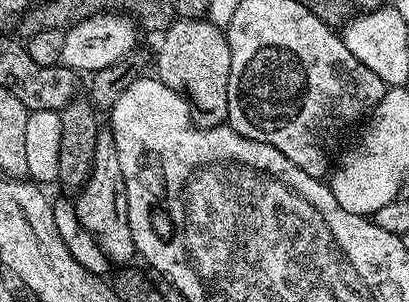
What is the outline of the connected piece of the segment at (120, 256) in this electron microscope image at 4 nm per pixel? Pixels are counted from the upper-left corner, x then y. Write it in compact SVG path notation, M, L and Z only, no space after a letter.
M109 131L99 132L96 139L94 166L86 184L80 190L80 196L82 198L74 201L74 210L82 226L94 236L110 263L118 267L129 266L133 262L130 260L135 260L136 250L132 239L132 227L128 223L128 199L124 187L124 174L120 171L114 134Z

